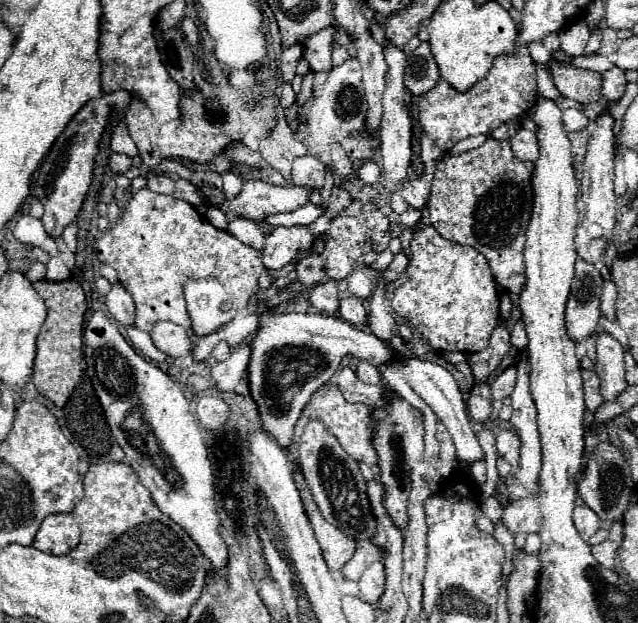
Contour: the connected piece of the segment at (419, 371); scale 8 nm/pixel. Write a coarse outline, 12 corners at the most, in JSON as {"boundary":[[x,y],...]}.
{"boundary":[[431,361],[403,375],[453,437],[459,459],[483,457],[459,383]]}

